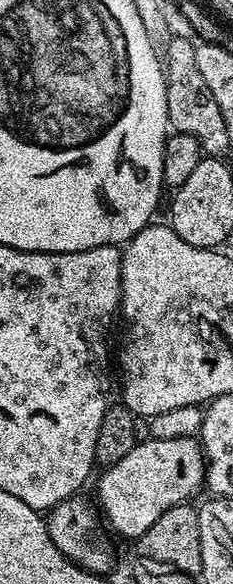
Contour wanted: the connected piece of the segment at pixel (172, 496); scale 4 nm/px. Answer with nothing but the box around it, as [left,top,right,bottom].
[96,438,206,541]

